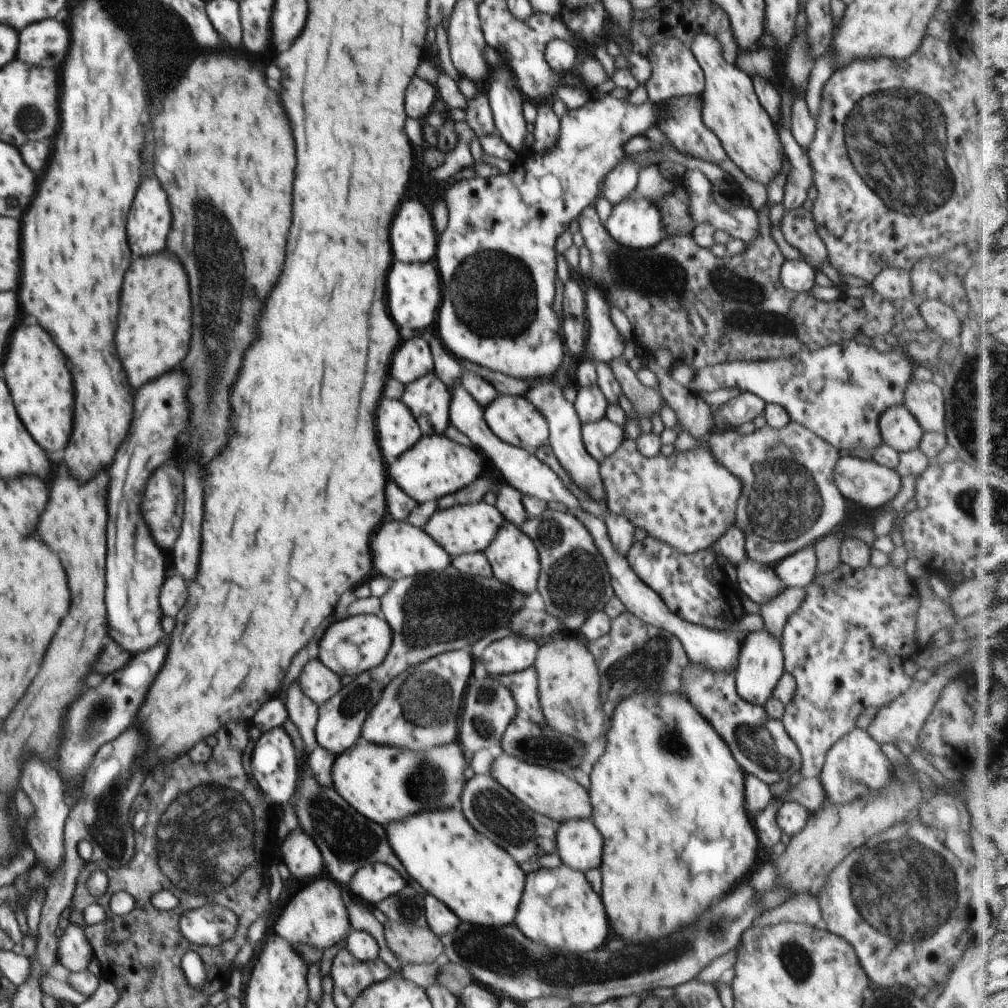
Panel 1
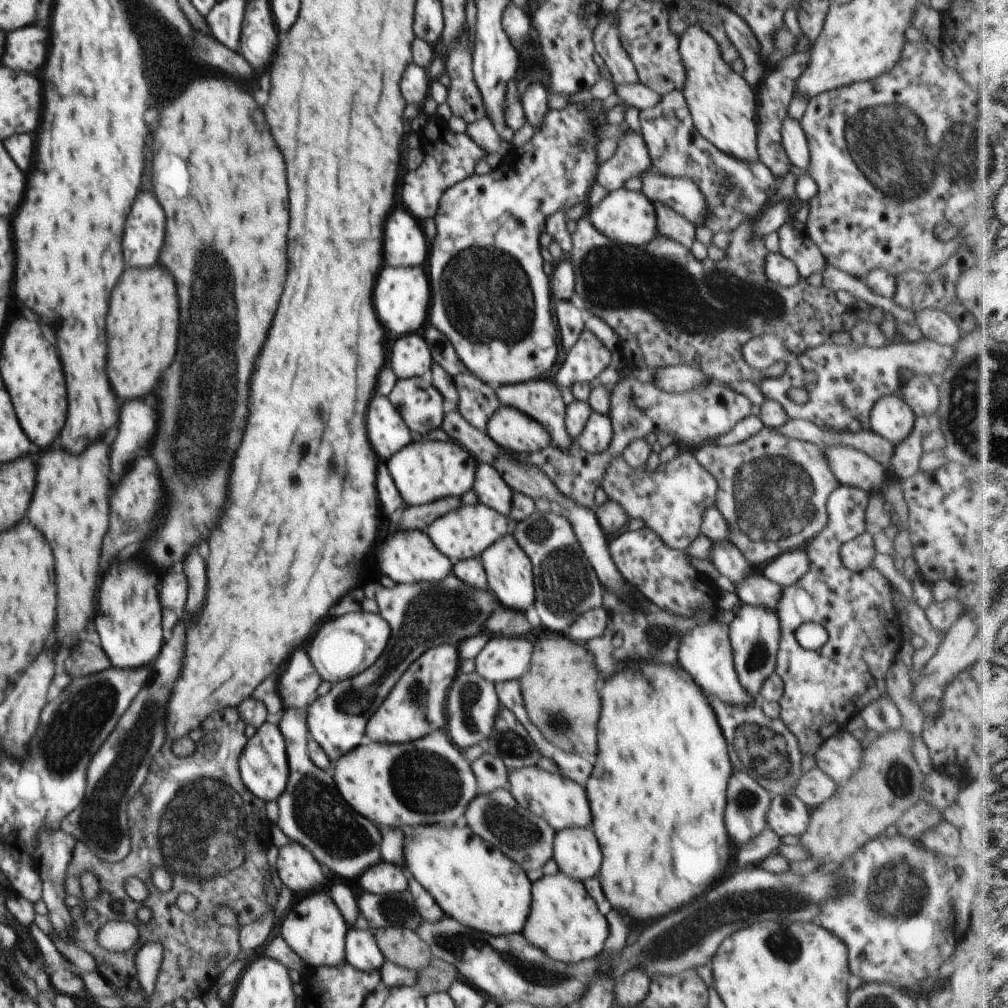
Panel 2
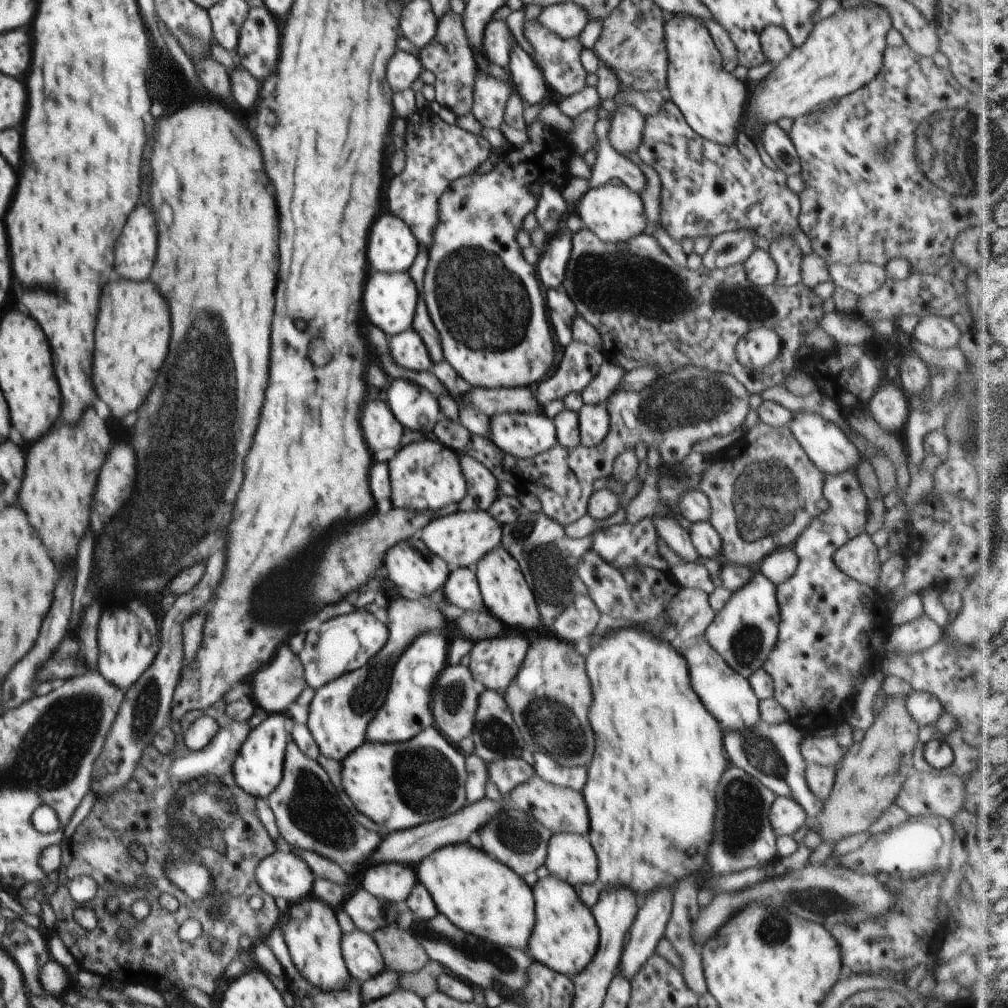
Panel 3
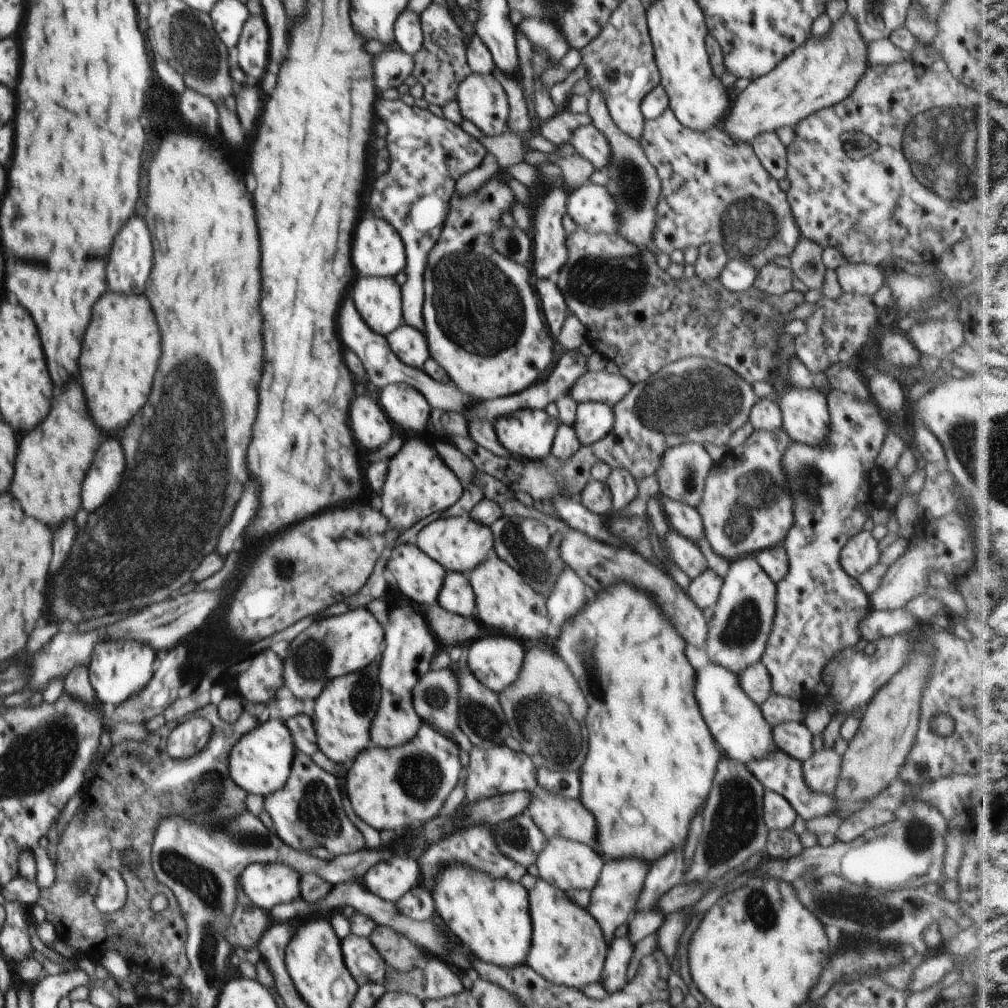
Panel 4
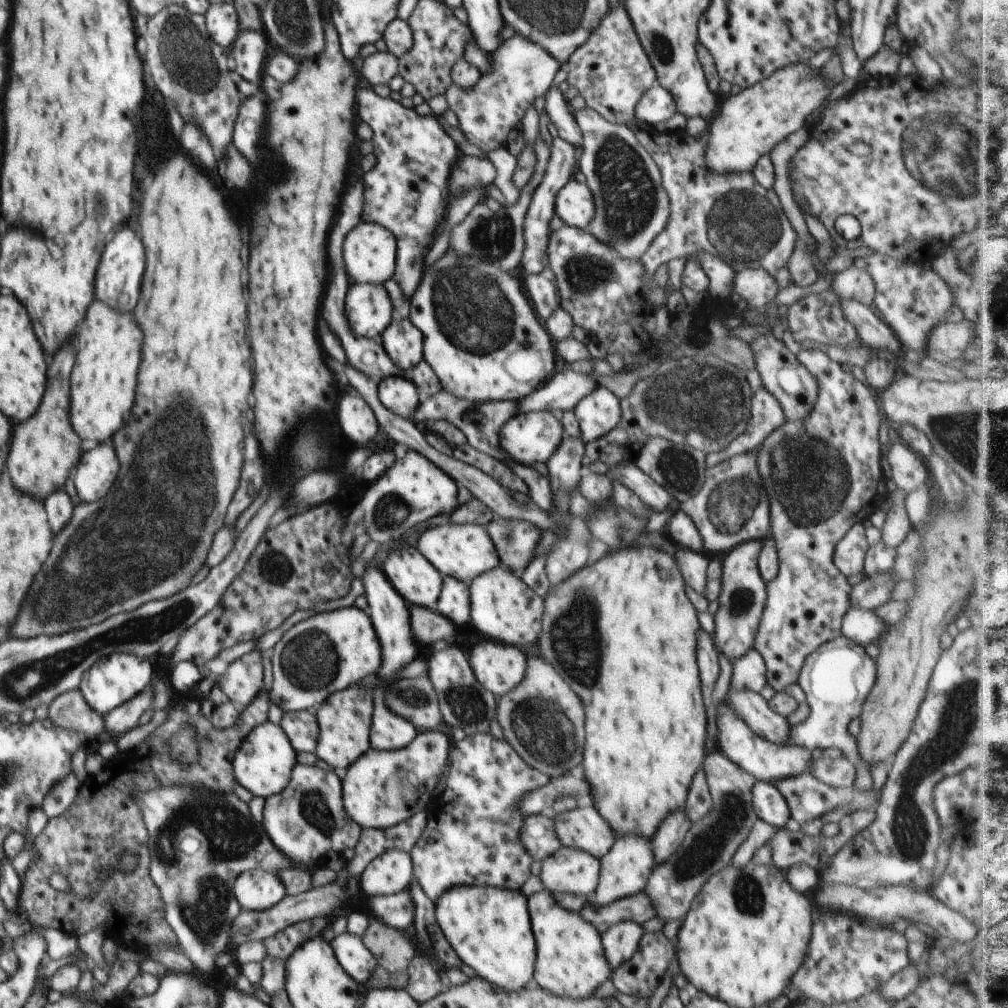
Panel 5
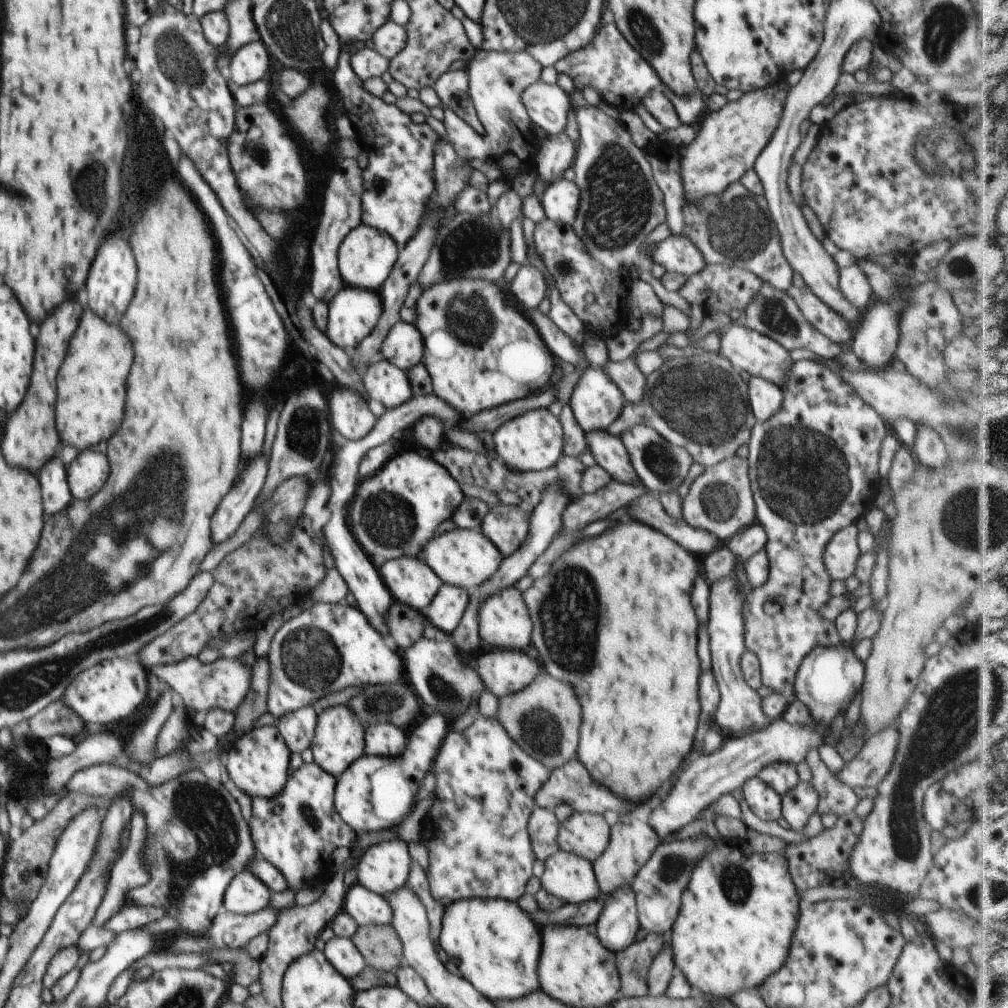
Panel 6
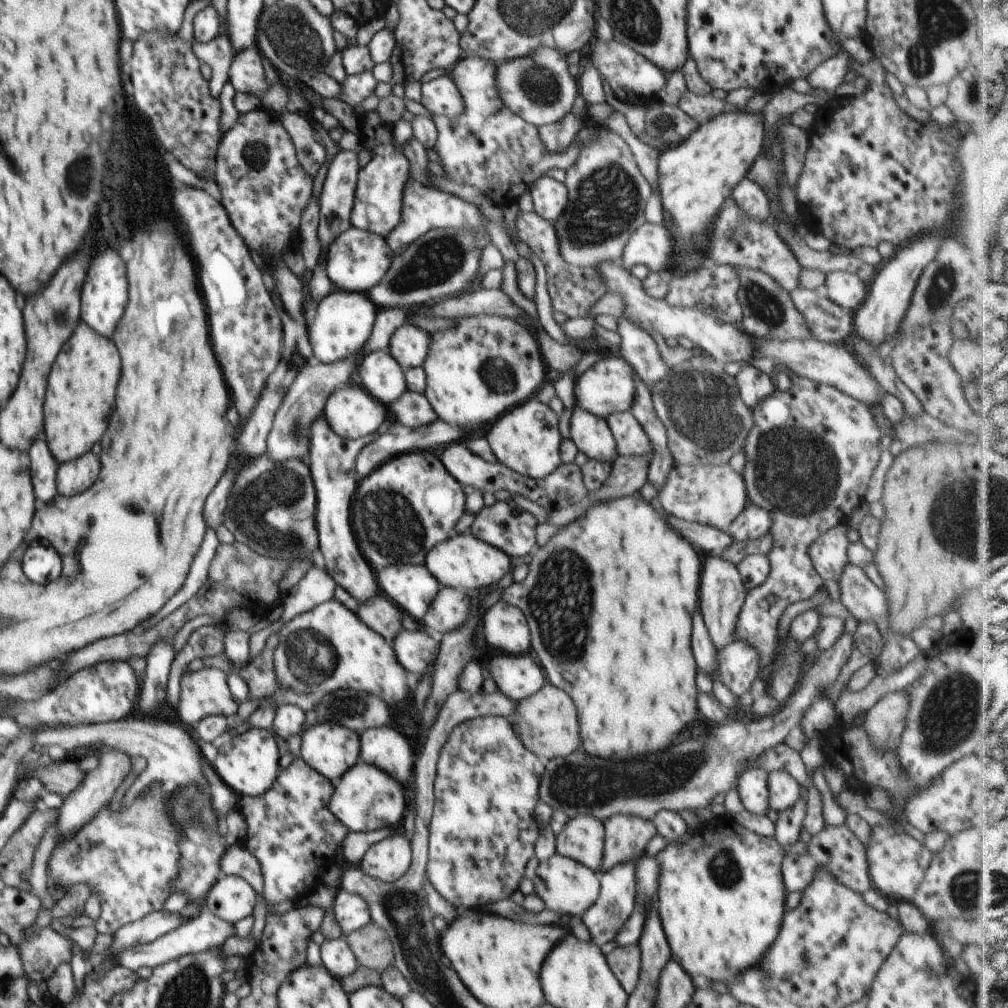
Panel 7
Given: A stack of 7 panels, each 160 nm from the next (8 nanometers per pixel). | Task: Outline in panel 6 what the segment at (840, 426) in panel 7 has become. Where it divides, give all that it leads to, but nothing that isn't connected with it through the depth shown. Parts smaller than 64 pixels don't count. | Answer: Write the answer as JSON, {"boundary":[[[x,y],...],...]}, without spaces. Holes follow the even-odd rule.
{"boundary":[[[807,359],[796,361],[791,370],[792,380],[789,378],[789,380],[785,381],[785,384],[780,387],[784,394],[782,410],[776,413],[769,421],[763,423],[757,422],[751,430],[751,437],[747,443],[749,448],[747,459],[751,489],[756,505],[755,510],[757,512],[758,524],[761,525],[767,534],[767,543],[764,549],[769,558],[770,568],[768,580],[762,584],[762,586],[754,587],[750,593],[746,594],[743,604],[745,647],[749,651],[754,652],[759,658],[762,684],[768,686],[768,688],[774,688],[776,693],[783,694],[789,701],[794,698],[793,684],[802,659],[806,658],[807,654],[812,649],[817,648],[817,646],[838,646],[843,642],[841,636],[837,633],[835,621],[831,621],[829,618],[827,619],[820,614],[821,609],[828,605],[830,597],[832,597],[830,594],[832,578],[826,570],[823,554],[825,546],[836,532],[844,527],[850,526],[852,523],[856,523],[864,516],[868,509],[876,506],[875,501],[877,500],[880,488],[882,488],[880,483],[881,477],[878,475],[880,444],[882,444],[882,440],[884,440],[884,437],[887,435],[883,418],[872,406],[866,404],[856,392],[856,389],[851,387],[849,382],[843,381],[843,378],[838,373],[831,371],[829,367],[823,365],[819,361]]]}

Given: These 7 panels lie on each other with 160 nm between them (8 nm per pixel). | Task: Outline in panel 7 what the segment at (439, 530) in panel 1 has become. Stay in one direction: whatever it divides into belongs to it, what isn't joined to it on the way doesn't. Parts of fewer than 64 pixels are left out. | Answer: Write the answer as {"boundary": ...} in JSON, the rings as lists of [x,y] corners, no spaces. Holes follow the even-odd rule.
{"boundary":[[[471,532],[456,534],[447,538],[444,542],[438,543],[428,554],[424,565],[439,582],[445,587],[452,587],[456,590],[467,592],[476,590],[490,584],[496,584],[506,574],[510,575],[514,564],[505,552],[499,548],[476,538]]]}

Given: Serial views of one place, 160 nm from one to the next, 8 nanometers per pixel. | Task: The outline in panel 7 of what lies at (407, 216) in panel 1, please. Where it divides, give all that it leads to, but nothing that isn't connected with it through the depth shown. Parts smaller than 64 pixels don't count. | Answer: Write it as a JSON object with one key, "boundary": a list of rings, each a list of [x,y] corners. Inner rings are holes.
{"boundary":[[[351,226],[329,246],[325,269],[338,288],[368,294],[385,277],[393,257],[394,252],[388,248],[383,236]]]}

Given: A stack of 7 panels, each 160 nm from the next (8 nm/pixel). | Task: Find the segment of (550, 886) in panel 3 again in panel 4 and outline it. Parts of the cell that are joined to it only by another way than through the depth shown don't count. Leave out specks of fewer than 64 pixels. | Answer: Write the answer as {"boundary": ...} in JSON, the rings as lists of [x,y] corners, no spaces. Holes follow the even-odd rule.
{"boundary":[[[538,877],[534,888],[529,891],[530,916],[532,917],[533,933],[530,954],[526,958],[526,964],[541,974],[547,981],[566,985],[570,988],[581,990],[581,986],[586,986],[598,982],[609,947],[598,922],[583,907],[570,901],[565,891],[557,886],[551,885],[543,878]]]}

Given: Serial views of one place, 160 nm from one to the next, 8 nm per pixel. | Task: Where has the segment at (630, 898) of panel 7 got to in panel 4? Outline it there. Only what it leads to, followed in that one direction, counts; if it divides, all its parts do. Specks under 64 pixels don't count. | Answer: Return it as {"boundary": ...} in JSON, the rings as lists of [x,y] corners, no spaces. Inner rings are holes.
{"boundary":[[[614,937],[609,944],[600,977],[600,983],[608,994],[621,991],[630,982],[626,977],[626,970],[630,966],[632,953],[633,944],[629,937]]]}

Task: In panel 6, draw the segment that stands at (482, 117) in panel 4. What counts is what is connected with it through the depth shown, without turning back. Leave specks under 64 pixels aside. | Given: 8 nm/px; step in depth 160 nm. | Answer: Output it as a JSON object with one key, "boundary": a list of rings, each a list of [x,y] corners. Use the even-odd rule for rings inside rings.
{"boundary":[[[479,49],[467,64],[469,93],[483,130],[475,131],[450,107],[443,107],[445,118],[442,122],[450,144],[461,157],[470,160],[478,158],[496,164],[503,172],[502,177],[511,181],[524,171],[535,172],[535,158],[541,140],[533,131],[531,118],[522,100],[522,93],[530,85],[541,80],[540,72],[544,67],[528,51],[511,53],[484,49]]]}

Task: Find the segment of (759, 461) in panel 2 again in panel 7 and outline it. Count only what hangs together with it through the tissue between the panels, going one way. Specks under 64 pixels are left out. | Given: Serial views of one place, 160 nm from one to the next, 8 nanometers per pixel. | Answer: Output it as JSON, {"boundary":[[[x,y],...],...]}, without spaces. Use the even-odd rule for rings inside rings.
{"boundary":[[[675,463],[658,495],[668,514],[690,522],[710,525],[724,532],[727,532],[732,521],[745,509],[749,501],[743,475],[732,469],[730,463],[718,466]]]}

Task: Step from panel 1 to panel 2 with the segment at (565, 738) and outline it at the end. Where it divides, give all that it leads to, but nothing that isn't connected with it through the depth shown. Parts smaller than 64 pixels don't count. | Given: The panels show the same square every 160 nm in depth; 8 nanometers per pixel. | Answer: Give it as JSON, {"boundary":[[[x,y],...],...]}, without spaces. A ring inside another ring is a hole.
{"boundary":[[[504,706],[484,745],[485,750],[501,758],[508,769],[534,766],[542,758],[526,727]]]}

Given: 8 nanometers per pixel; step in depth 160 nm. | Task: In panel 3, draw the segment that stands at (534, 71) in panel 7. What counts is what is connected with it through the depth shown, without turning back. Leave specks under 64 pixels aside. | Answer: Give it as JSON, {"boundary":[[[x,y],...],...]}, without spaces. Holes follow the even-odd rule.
{"boundary":[[[606,118],[598,119],[595,125],[598,144],[594,149],[598,152],[598,157],[588,180],[589,190],[608,184],[612,178],[618,178],[624,186],[640,194],[646,190],[646,177],[638,165],[614,150],[608,140],[610,127],[611,120]]]}

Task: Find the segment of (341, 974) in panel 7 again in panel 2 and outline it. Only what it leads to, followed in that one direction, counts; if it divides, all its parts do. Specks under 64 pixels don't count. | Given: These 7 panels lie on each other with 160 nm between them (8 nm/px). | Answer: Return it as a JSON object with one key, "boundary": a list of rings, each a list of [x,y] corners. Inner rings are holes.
{"boundary":[[[350,928],[345,938],[345,960],[355,969],[371,971],[379,970],[385,956],[372,931]]]}

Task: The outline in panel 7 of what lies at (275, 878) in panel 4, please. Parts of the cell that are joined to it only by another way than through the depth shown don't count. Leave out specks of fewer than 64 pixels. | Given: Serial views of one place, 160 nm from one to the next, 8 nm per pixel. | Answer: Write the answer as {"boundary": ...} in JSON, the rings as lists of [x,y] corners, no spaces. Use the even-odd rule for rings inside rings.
{"boundary":[[[221,875],[209,890],[204,908],[222,920],[234,924],[253,914],[257,896],[254,887],[250,886],[245,878]]]}

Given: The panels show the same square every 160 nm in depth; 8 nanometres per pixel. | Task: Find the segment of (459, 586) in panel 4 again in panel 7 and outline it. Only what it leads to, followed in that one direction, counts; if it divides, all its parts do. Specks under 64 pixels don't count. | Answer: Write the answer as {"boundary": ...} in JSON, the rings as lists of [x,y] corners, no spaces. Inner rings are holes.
{"boundary":[[[452,587],[438,591],[422,622],[436,632],[450,632],[461,627],[469,619],[471,598],[466,592]]]}

